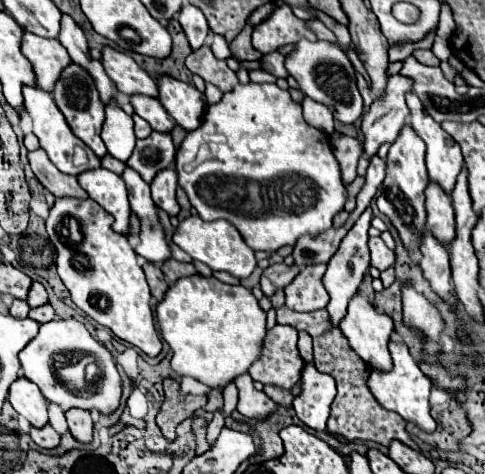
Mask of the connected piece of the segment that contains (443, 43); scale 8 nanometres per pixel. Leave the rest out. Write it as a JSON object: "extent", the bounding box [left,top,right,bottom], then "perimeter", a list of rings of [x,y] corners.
{"extent":[431,36,451,58],"perimeter":[[[435,36],[433,46],[431,46],[431,52],[433,52],[437,58],[449,58],[449,56],[451,56],[451,48],[449,48],[449,44],[447,44],[447,38]]]}

